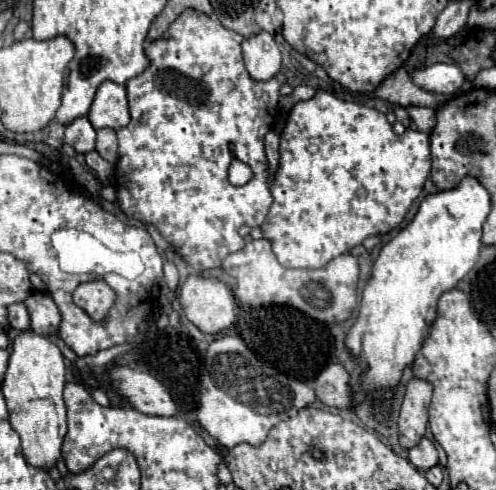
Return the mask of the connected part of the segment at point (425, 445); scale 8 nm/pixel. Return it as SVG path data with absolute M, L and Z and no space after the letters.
M424 437L416 447L408 449L408 459L416 469L428 471L438 465L438 451L436 451L434 443Z

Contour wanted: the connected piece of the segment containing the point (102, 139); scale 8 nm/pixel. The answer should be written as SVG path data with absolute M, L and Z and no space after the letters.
M100 129L100 131L98 131L96 151L98 151L108 163L116 163L116 159L118 159L118 143L116 143L116 131L114 131L114 129Z

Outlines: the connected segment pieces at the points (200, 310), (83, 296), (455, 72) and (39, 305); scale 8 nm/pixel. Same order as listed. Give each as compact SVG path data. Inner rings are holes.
M188 275L180 287L180 305L188 321L202 333L220 333L234 323L234 295L220 283L198 275Z
M102 279L80 283L78 289L74 291L74 303L96 321L104 321L114 299L116 293Z
M436 63L412 73L412 81L432 93L456 93L468 77L454 63Z
M34 291L26 299L26 307L30 311L34 333L44 335L44 337L50 333L58 333L62 317L60 317L60 311L58 311L58 307L50 295Z

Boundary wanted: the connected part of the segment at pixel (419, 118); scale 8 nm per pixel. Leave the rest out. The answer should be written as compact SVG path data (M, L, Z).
M408 107L406 109L412 117L412 121L418 125L418 129L422 133L430 133L436 125L436 111L428 109L428 107Z

